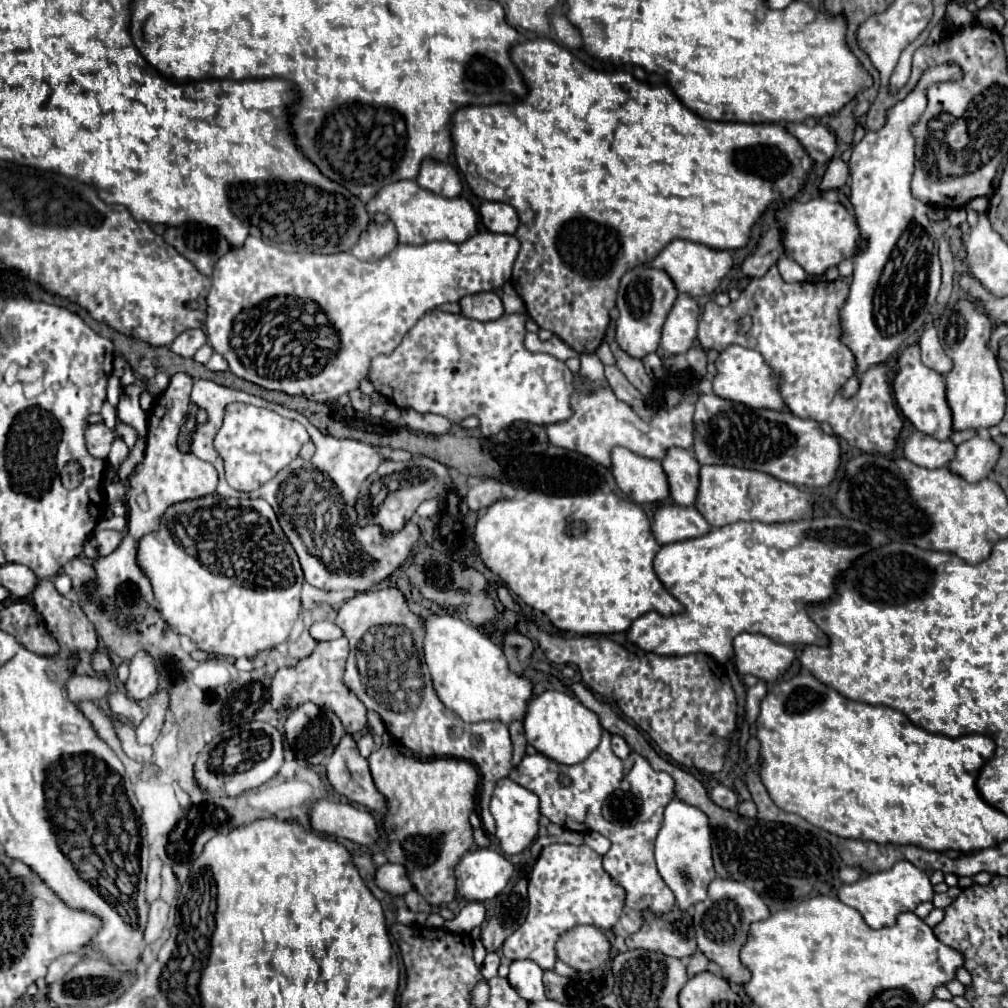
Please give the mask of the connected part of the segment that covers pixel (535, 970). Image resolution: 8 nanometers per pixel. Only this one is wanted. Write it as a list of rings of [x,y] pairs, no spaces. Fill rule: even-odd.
[[[515,960],[509,966],[509,982],[511,986],[529,1002],[543,1000],[545,988],[543,988],[543,970],[531,962],[531,960]]]

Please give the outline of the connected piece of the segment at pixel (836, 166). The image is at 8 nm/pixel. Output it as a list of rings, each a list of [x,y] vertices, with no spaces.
[[[833,158],[825,170],[823,182],[821,182],[821,190],[835,190],[841,188],[849,178],[849,168],[841,158]]]

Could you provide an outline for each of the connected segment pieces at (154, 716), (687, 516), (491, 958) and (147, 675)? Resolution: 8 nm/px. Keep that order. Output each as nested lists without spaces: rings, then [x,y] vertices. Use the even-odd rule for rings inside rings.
[[[159,692],[151,698],[151,706],[147,710],[145,720],[141,722],[141,726],[137,728],[137,742],[139,744],[153,744],[155,738],[161,732],[163,726],[163,716],[165,716],[165,708],[167,708],[167,692]]]
[[[667,502],[659,504],[651,516],[651,532],[661,546],[703,536],[709,528],[709,522],[697,512],[695,506],[679,506]]]
[[[495,952],[487,954],[487,958],[485,958],[483,966],[481,966],[481,974],[483,974],[483,978],[485,978],[485,980],[489,980],[489,978],[497,976],[499,965],[500,957],[497,956]]]
[[[137,654],[131,662],[129,662],[129,680],[125,682],[125,694],[127,698],[141,702],[153,696],[153,692],[157,690],[157,680],[159,680],[159,672],[155,670],[155,664],[151,662],[149,654]]]

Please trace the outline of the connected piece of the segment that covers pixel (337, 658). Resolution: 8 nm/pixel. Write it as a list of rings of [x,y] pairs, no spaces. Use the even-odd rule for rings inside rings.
[[[337,638],[337,640],[329,640],[329,642],[319,642],[315,646],[315,650],[307,658],[299,660],[295,666],[279,668],[271,680],[273,710],[283,710],[283,712],[291,714],[299,706],[313,702],[319,708],[327,708],[329,712],[337,714],[337,718],[343,722],[347,734],[353,734],[353,736],[359,734],[367,726],[367,708],[355,696],[355,692],[351,692],[343,682],[347,654],[349,654],[347,638]]]

